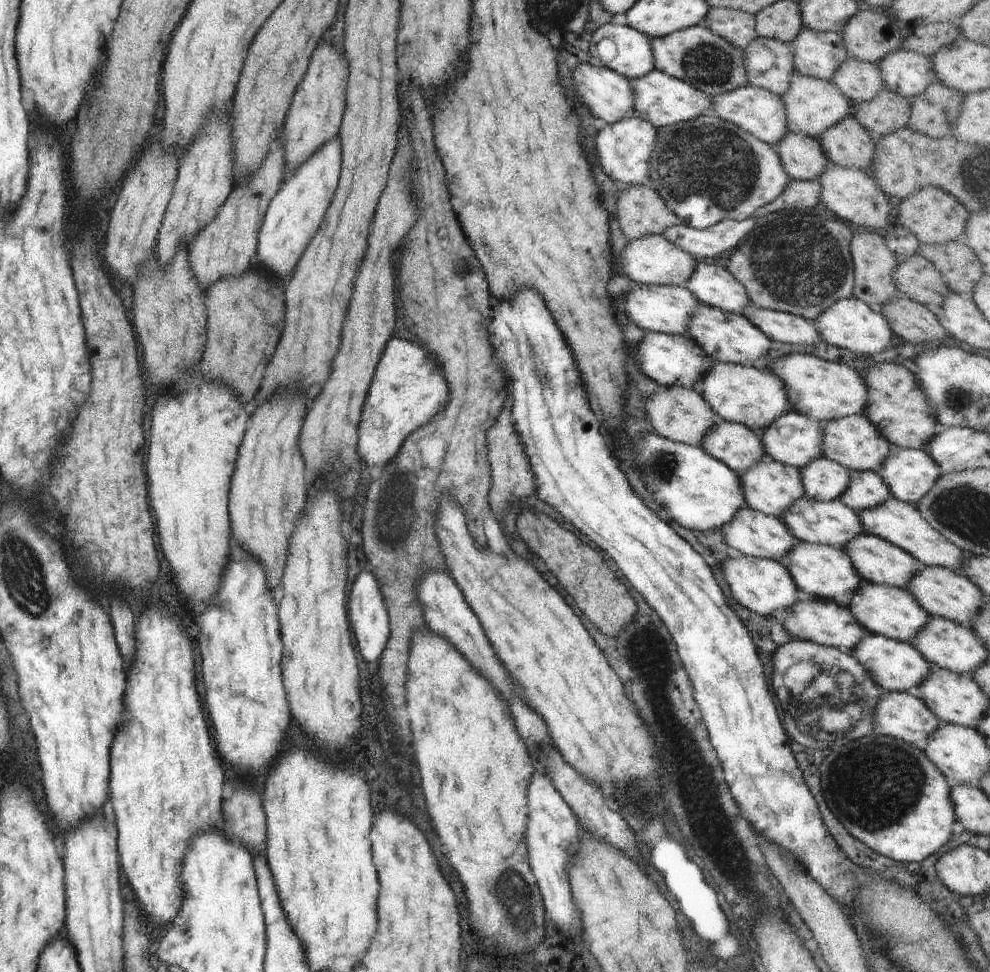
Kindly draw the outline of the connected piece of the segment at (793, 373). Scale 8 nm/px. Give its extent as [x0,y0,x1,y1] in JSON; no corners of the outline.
[766,353,867,424]

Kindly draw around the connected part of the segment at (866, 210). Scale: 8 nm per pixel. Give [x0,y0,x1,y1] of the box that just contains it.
[817,161,896,233]

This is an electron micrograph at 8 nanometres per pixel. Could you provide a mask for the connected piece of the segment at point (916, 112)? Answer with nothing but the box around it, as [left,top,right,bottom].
[907,81,966,139]

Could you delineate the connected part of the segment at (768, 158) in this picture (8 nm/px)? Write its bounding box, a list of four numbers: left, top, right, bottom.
[649,108,790,229]

